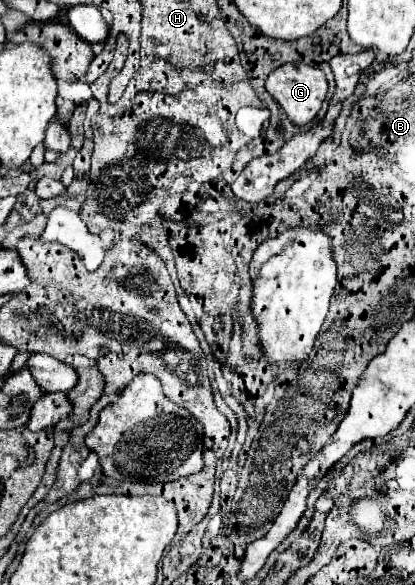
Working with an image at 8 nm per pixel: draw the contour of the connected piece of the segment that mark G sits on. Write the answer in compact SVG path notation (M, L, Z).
M283 64L277 70L273 70L267 78L267 92L277 100L277 104L285 110L289 120L297 126L303 126L315 118L315 114L321 110L321 104L327 94L327 80L325 74L311 64Z

